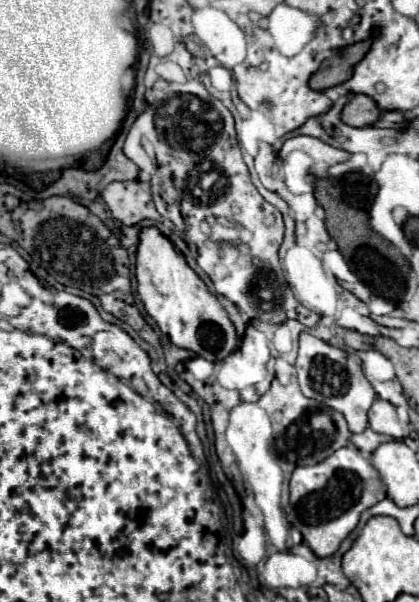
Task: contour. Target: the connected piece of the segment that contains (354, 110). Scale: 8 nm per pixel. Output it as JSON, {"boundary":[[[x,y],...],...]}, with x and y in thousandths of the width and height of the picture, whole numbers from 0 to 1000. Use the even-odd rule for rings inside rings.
{"boundary":[[[842,158],[819,184],[814,184],[814,201],[838,208],[838,211],[871,211],[871,208],[885,208],[905,198],[914,184],[895,174],[895,168],[876,158]]]}

